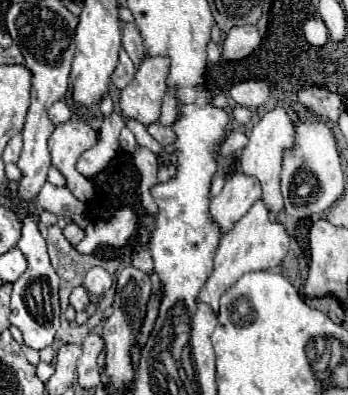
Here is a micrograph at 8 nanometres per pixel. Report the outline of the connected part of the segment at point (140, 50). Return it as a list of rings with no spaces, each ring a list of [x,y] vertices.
[[[133,22],[123,24],[123,48],[127,50],[127,54],[131,56],[133,64],[139,66],[141,60],[145,58],[145,48],[143,48],[143,40],[139,36],[139,30]]]

